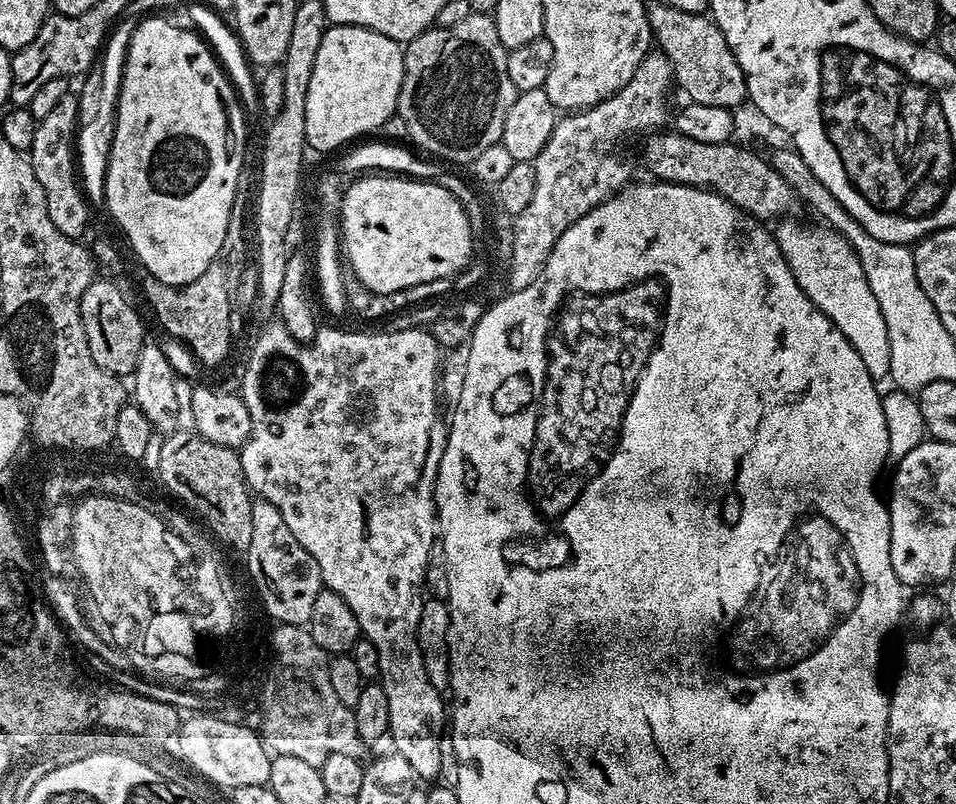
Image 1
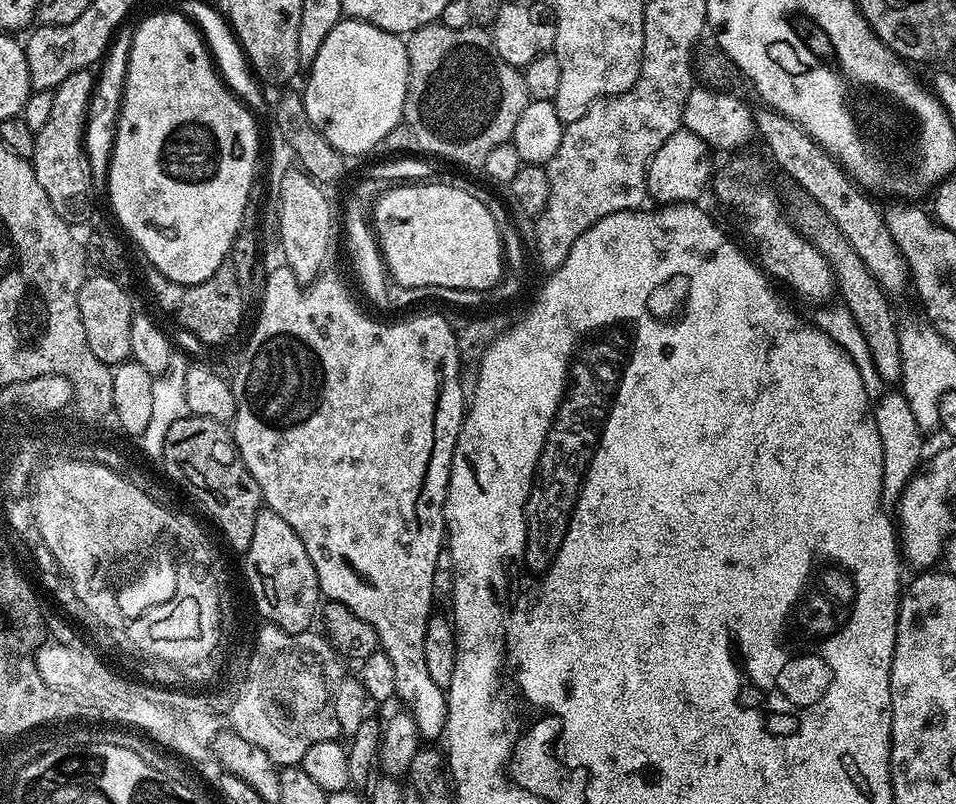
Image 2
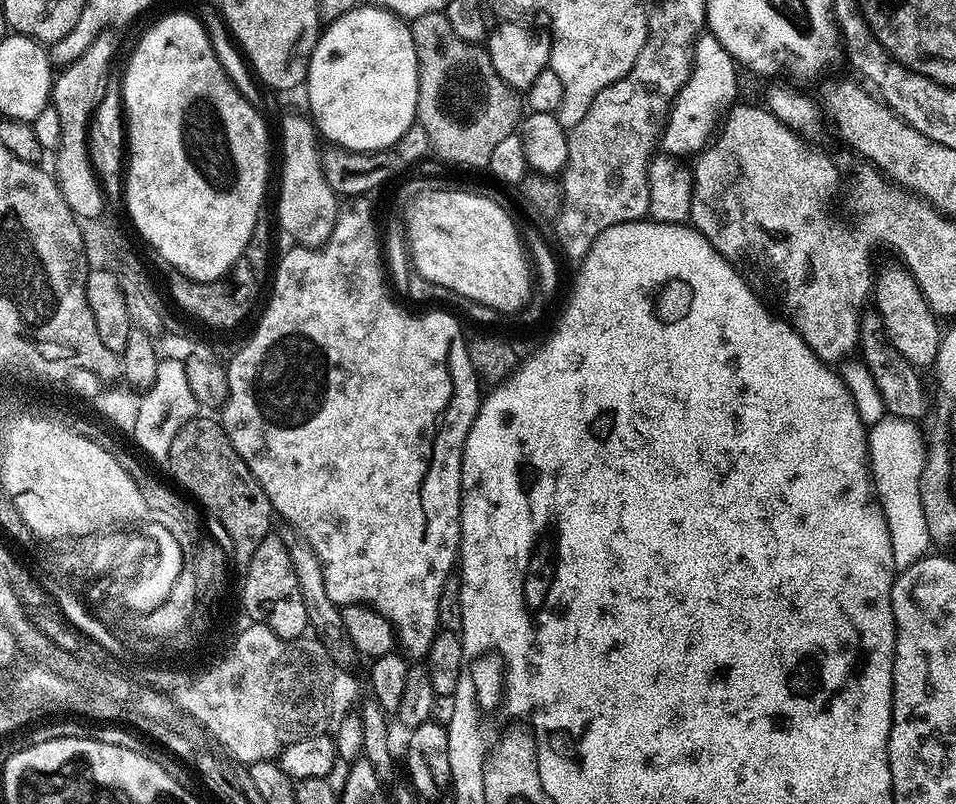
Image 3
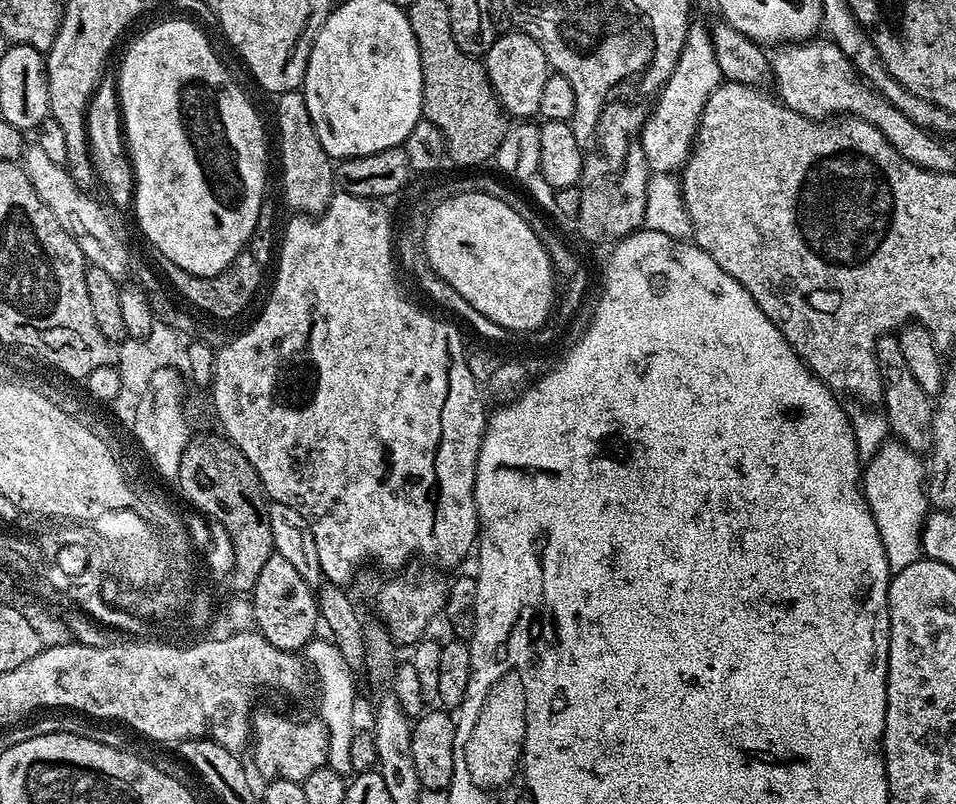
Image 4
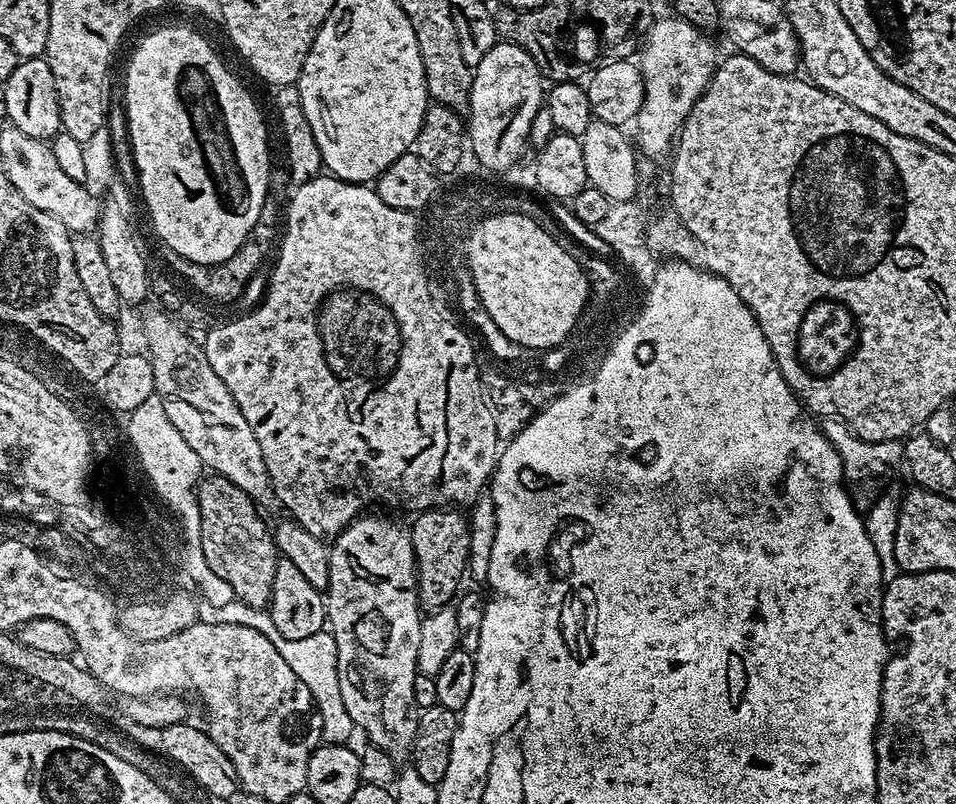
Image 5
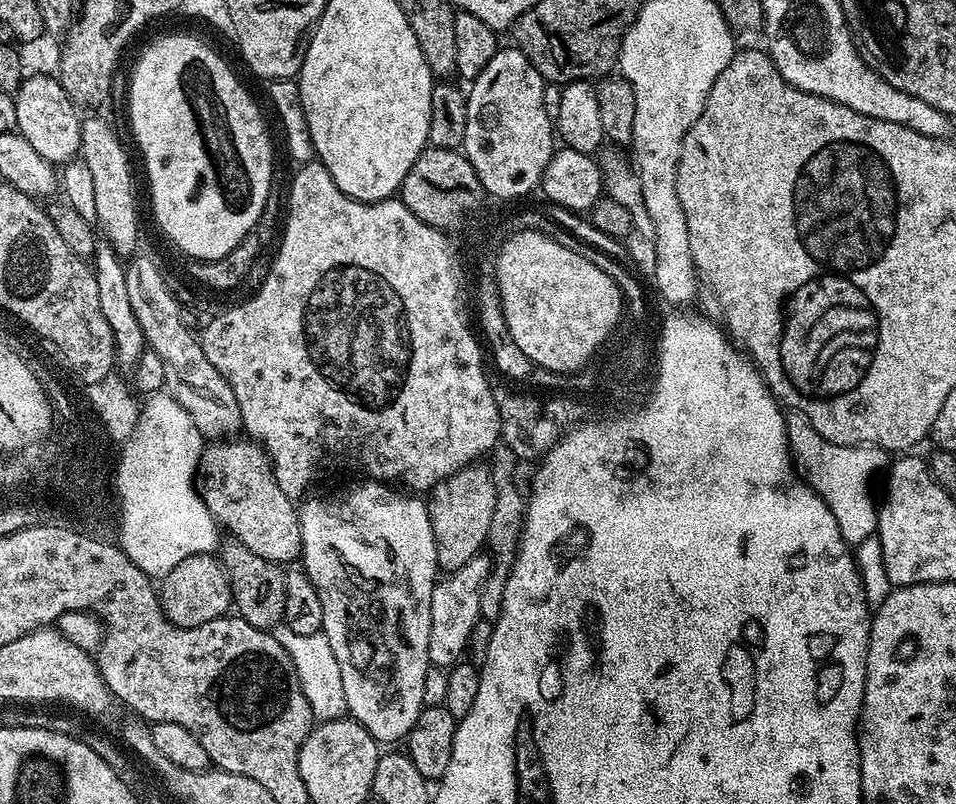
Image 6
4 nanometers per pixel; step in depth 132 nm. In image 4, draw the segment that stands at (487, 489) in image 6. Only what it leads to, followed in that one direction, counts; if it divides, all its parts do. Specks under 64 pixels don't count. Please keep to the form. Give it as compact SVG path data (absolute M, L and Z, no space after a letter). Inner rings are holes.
M408 566L403 569L402 574L397 580L388 580L380 588L380 593L376 596L376 612L380 615L379 623L382 625L393 645L408 644L407 646L415 646L425 639L428 627L432 624L432 619L435 616L439 617L443 613L446 606L446 598L448 597L449 577L443 571L433 571L431 567L420 566L424 568L412 568L416 566Z

